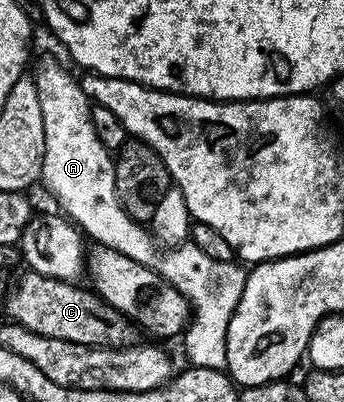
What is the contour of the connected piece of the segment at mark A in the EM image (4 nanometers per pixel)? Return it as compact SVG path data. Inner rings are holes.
M41 56L38 60L36 57L35 68L36 64L35 79L39 90L39 106L43 109L45 135L45 157L41 171L43 184L49 187L50 194L61 203L60 211L76 224L90 241L107 246L111 250L119 250L119 254L127 254L127 258L139 262L143 267L152 268L162 278L169 280L171 286L179 290L179 294L183 294L191 309L191 319L183 333L188 363L194 368L224 369L227 326L231 322L235 306L239 306L239 298L243 294L247 275L246 269L237 262L210 258L192 242L161 247L158 241L154 240L152 231L142 221L130 218L127 210L123 210L115 190L114 157L103 146L103 142L99 142L99 134L95 134L95 126L89 113L91 101L89 95L82 90L80 79L76 75L73 77L53 56Z

